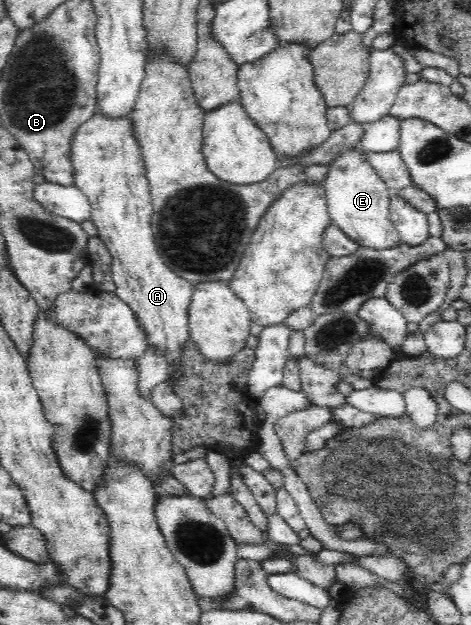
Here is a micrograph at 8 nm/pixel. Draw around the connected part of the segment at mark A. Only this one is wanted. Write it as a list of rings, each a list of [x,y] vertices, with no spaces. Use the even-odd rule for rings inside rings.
[[[96,110],[96,114],[78,128],[72,140],[72,165],[76,171],[74,186],[89,198],[91,220],[97,227],[98,237],[112,256],[111,272],[116,286],[115,294],[131,308],[144,333],[147,348],[168,361],[169,373],[164,381],[167,382],[167,386],[174,389],[176,384],[180,386],[178,378],[184,372],[183,358],[189,348],[188,342],[191,340],[188,310],[192,304],[195,287],[172,272],[158,253],[151,228],[153,204],[148,179],[145,175],[144,163],[141,162],[141,150],[136,144],[136,139],[133,138],[132,129],[130,116],[120,118],[120,120],[108,120]]]

